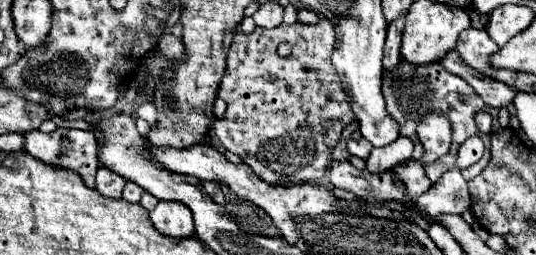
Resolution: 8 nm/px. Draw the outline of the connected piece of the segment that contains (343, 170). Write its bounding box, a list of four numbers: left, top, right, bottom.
[330,163,414,203]

